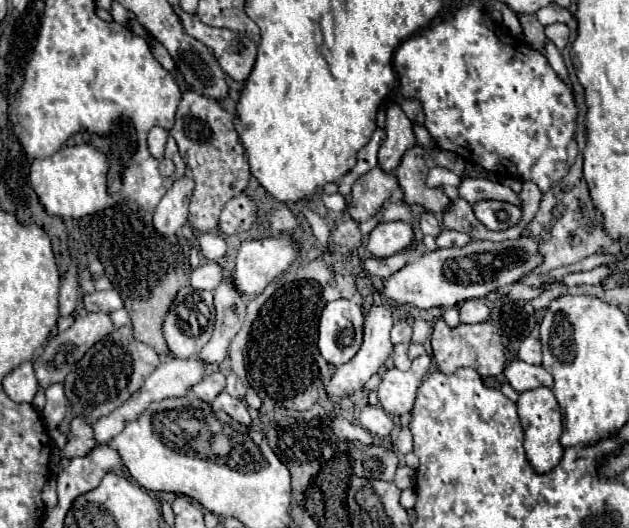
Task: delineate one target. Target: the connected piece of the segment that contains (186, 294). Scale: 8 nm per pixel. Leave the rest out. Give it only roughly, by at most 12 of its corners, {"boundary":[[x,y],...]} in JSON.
{"boundary":[[185,286],[163,334],[175,358],[195,356],[215,324],[213,292]]}

